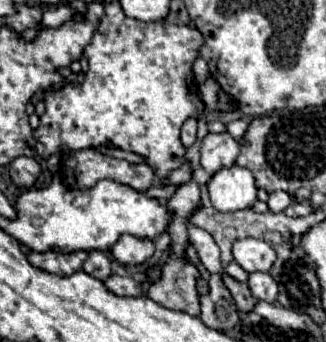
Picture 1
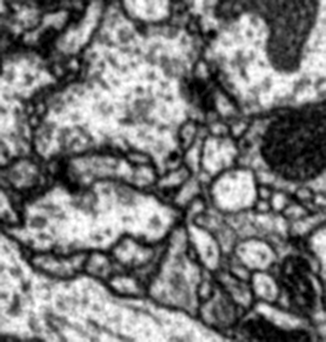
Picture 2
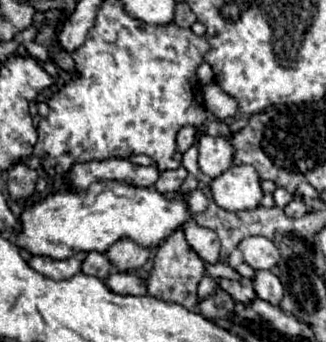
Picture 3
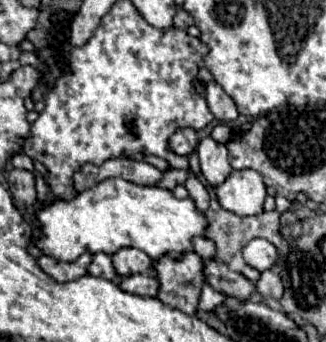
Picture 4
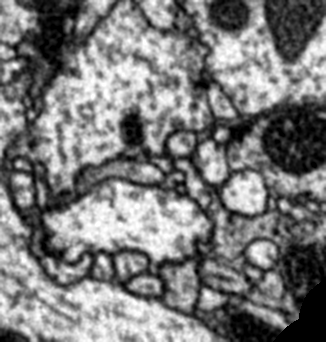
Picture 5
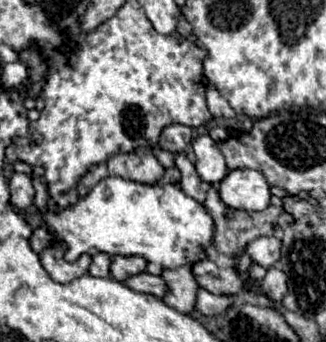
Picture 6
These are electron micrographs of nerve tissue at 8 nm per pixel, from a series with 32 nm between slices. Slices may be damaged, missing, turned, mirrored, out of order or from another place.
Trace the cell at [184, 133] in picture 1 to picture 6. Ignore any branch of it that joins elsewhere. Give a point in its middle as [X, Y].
[175, 138]

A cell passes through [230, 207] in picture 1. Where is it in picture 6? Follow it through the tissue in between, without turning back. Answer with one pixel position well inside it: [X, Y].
[245, 189]

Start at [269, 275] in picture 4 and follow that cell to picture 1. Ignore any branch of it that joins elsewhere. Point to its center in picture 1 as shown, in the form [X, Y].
[264, 288]

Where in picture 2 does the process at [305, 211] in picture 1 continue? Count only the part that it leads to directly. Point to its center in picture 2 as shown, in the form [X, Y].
[295, 210]

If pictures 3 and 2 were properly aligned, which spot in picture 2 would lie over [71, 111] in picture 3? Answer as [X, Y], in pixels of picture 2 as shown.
[68, 108]

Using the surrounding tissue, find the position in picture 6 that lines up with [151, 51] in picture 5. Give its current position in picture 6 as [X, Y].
[153, 52]

